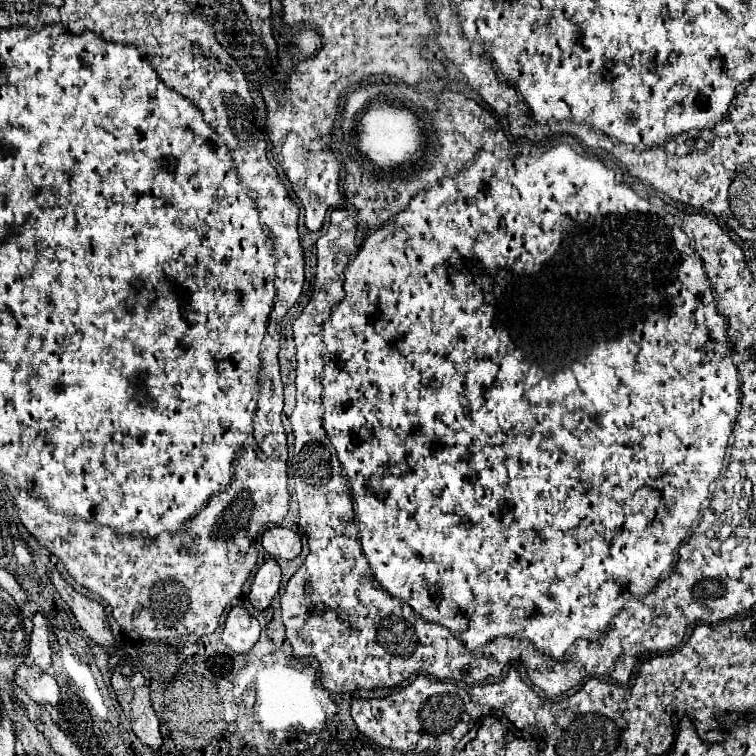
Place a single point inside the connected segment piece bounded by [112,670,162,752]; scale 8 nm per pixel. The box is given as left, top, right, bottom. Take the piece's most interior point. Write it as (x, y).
(132, 693)

